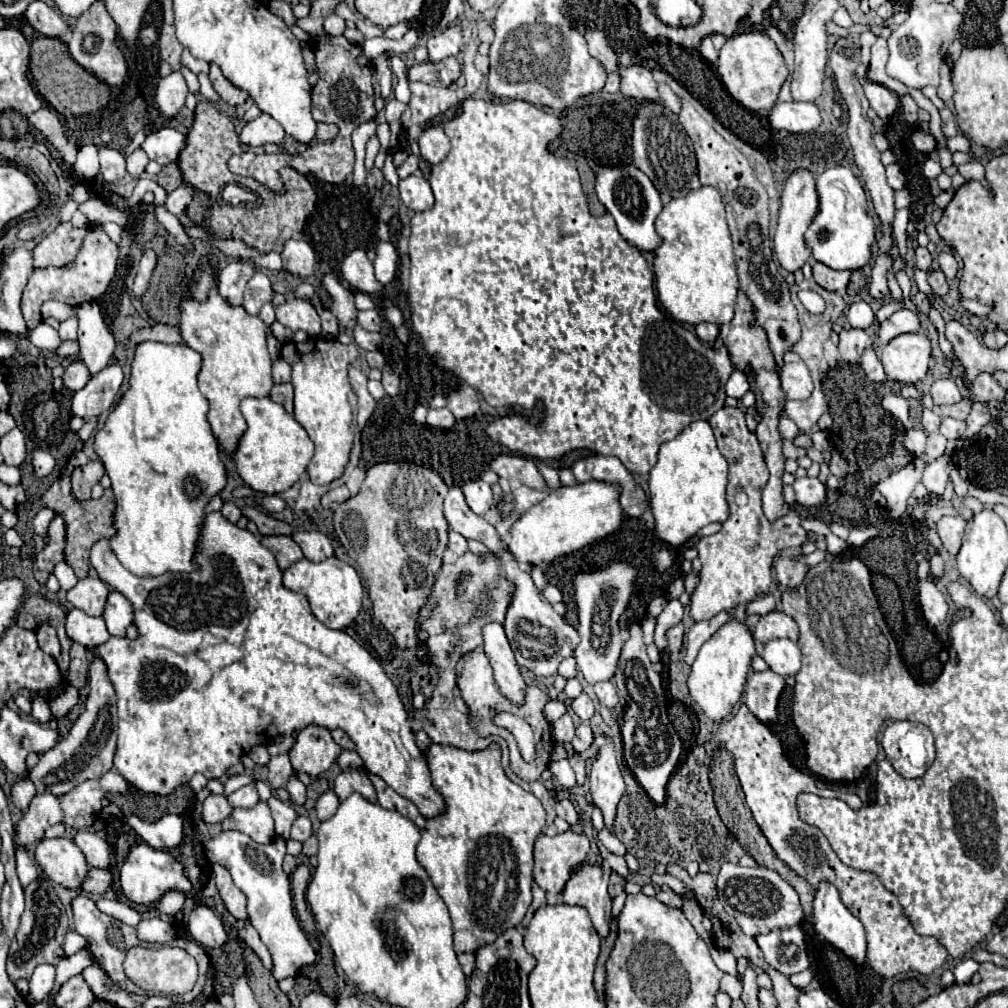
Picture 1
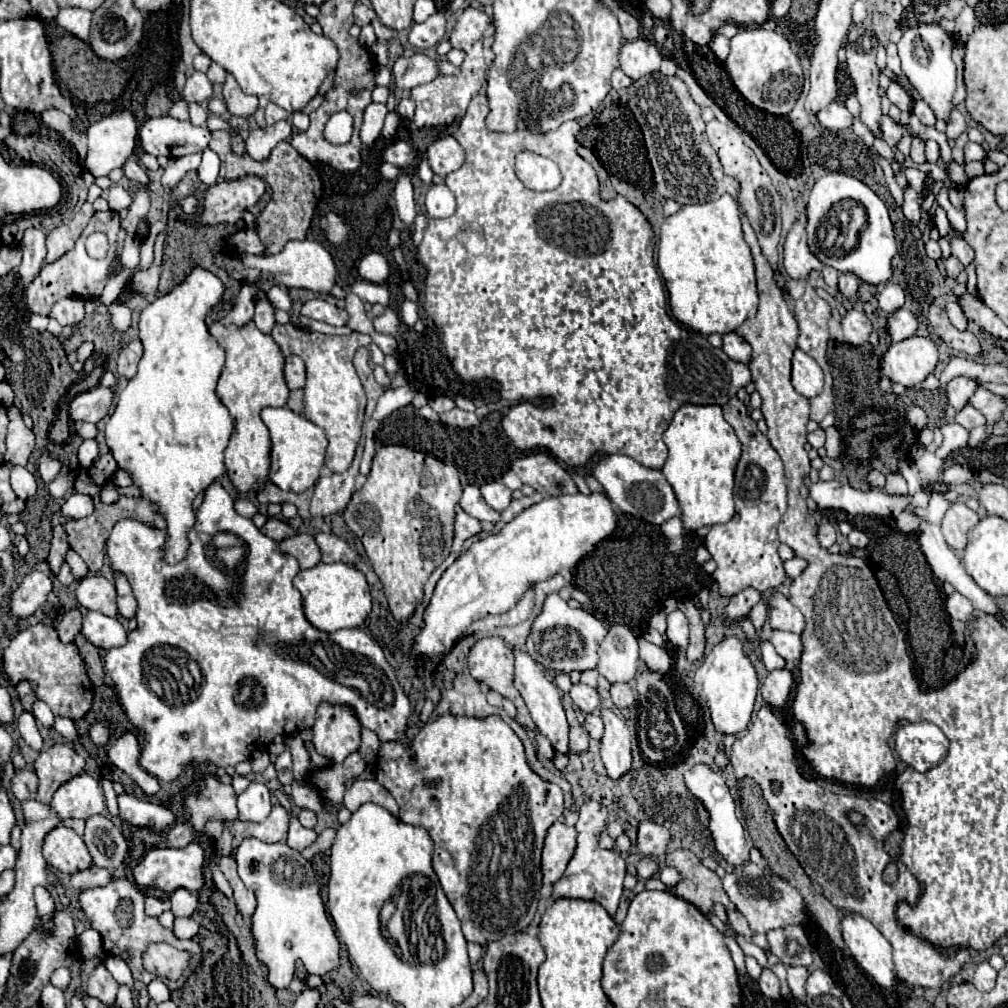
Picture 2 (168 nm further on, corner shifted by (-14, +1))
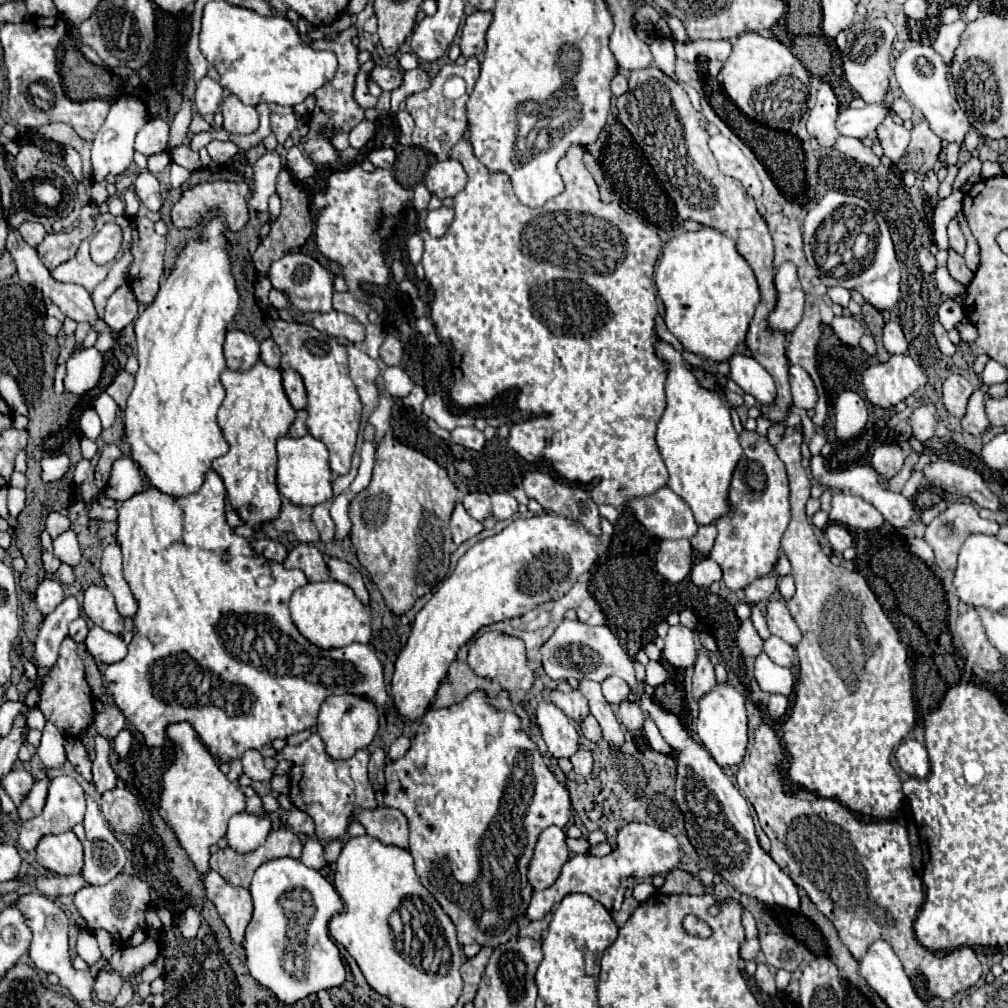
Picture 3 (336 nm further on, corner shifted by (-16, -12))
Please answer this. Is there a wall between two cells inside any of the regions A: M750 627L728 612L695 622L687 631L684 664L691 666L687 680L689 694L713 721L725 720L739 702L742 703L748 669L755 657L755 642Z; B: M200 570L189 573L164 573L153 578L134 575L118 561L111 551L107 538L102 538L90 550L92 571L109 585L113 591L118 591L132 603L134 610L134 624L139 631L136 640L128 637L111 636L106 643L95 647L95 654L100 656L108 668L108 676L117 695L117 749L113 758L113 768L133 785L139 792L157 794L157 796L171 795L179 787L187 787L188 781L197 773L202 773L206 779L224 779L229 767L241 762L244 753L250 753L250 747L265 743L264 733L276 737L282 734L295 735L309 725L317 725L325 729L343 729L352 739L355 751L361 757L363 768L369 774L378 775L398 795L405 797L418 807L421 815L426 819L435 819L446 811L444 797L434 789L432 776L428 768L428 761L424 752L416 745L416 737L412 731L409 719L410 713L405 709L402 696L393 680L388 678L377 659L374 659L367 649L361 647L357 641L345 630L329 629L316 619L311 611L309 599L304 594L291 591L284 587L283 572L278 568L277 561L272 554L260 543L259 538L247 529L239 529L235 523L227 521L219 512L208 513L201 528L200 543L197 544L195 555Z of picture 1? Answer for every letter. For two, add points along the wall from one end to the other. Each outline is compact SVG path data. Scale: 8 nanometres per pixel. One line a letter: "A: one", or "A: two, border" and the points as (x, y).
A: two, border (731, 615), (699, 647), (691, 666)
B: one

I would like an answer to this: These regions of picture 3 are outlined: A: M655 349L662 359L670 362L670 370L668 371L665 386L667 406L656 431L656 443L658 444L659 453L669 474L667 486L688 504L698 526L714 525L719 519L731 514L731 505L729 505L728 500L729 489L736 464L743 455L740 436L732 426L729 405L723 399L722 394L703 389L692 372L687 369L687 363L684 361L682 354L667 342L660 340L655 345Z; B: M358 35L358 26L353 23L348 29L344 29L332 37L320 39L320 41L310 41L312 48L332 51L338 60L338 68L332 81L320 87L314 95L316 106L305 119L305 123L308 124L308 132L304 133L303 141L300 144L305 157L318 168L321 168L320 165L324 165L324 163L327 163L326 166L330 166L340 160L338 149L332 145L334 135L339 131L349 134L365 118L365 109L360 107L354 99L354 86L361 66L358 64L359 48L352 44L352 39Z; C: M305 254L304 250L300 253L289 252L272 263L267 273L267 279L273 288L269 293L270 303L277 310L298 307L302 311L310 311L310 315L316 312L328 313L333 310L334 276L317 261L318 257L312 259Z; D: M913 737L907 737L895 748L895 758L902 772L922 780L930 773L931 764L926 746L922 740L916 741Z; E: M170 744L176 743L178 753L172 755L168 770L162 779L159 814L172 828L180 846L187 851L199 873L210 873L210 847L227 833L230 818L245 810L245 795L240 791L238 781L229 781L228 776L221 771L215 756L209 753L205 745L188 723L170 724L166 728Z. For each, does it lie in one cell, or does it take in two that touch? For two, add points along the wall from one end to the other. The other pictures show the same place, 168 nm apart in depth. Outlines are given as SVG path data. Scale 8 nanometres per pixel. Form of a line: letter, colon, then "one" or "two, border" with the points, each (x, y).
A: one
B: one
C: two, border (273, 289), (279, 290), (287, 298), (290, 306)
D: one
E: one

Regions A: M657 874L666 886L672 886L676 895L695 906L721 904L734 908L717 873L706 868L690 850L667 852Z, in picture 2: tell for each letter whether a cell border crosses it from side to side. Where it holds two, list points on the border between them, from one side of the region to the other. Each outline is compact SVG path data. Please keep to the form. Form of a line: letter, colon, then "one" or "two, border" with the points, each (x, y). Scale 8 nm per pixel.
A: two, border (663, 864), (672, 866), (680, 876), (680, 879), (672, 886)

